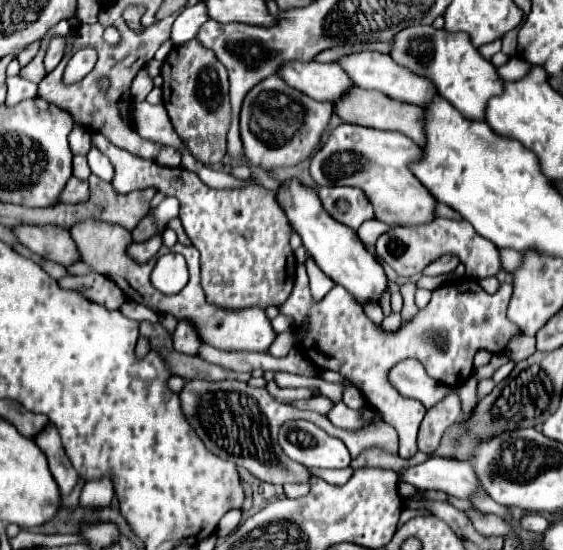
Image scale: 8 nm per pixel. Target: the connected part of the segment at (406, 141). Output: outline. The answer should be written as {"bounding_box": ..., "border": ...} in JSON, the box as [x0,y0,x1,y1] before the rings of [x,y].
{"bounding_box":[310,124,436,226],"border":[[[342,124],[332,130],[328,142],[312,156],[310,174],[318,186],[360,188],[374,206],[374,218],[384,224],[422,226],[436,218],[436,200],[410,170],[410,164],[418,162],[420,156],[422,148],[400,132]]]}

